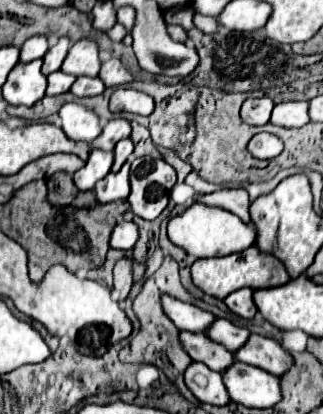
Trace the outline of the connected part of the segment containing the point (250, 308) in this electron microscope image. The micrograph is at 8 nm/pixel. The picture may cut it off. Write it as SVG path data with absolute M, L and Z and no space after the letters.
M240 288L236 292L232 292L230 296L226 296L224 304L238 316L250 320L256 314L256 306L252 300L252 290L250 288Z

